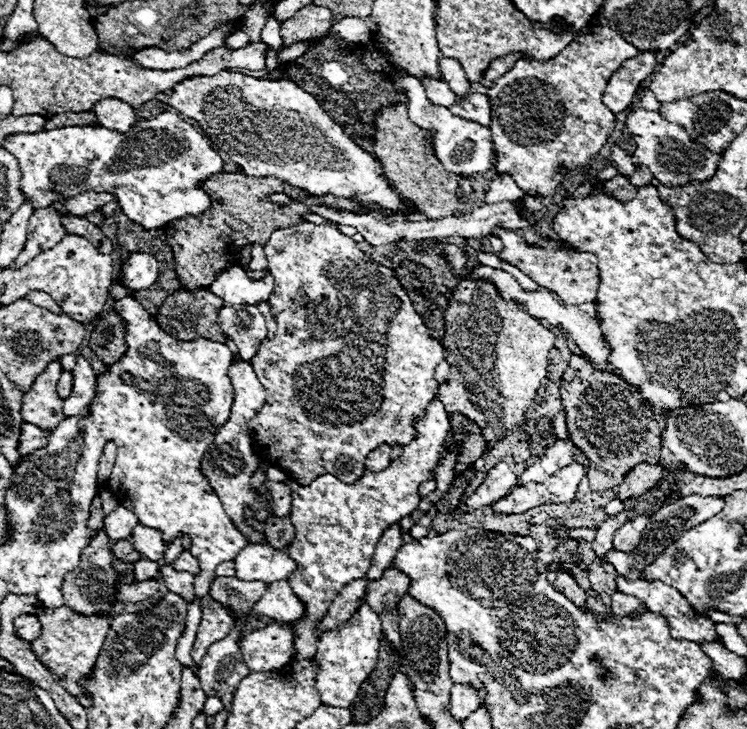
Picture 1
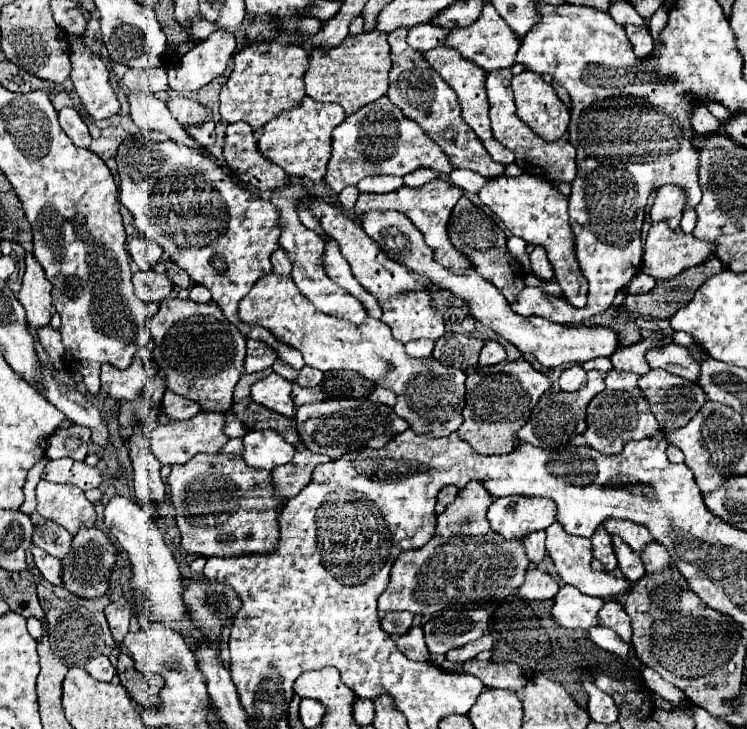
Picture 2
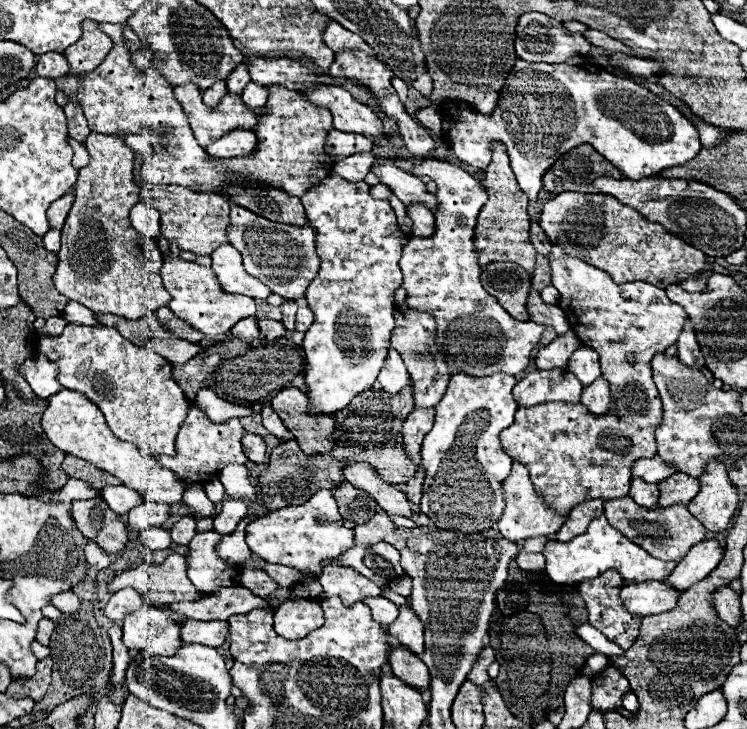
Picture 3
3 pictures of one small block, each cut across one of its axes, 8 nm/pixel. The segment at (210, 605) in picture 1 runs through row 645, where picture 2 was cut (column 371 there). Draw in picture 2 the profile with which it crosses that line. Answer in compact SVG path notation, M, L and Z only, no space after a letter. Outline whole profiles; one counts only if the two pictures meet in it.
M434 178L434 180L430 180L428 184L424 184L424 186L420 186L420 188L402 186L402 188L394 190L394 192L388 192L388 194L360 194L360 198L358 198L358 202L356 202L354 207L354 212L356 218L362 218L364 212L368 212L368 210L398 210L398 212L406 214L406 216L418 226L418 230L424 234L428 246L434 248L436 260L438 260L442 266L446 266L446 268L450 268L450 270L462 274L462 272L470 266L470 260L468 260L466 256L462 256L462 254L450 244L448 234L446 234L446 224L448 224L450 212L452 212L454 204L458 202L460 196L462 196L462 192L460 192L456 186L452 186L452 184L446 182L446 180Z

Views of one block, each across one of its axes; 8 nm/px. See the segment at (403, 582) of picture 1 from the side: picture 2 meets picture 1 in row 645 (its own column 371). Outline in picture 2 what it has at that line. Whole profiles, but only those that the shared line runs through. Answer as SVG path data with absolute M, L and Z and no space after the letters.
M376 386L376 390L368 398L372 402L380 402L380 404L386 404L386 406L394 406L396 404L396 394L392 390L386 390L386 388L380 388L380 386Z

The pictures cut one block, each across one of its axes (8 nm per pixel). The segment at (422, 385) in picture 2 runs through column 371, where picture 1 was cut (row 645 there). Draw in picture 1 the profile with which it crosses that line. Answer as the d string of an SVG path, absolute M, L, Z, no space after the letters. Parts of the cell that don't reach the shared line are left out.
M362 604L354 616L358 618L350 618L342 622L340 626L326 632L318 642L318 650L316 650L318 672L316 672L314 688L320 694L322 704L326 706L348 708L356 700L362 682L374 670L374 664L378 660L378 648L382 636L380 616L368 604Z

